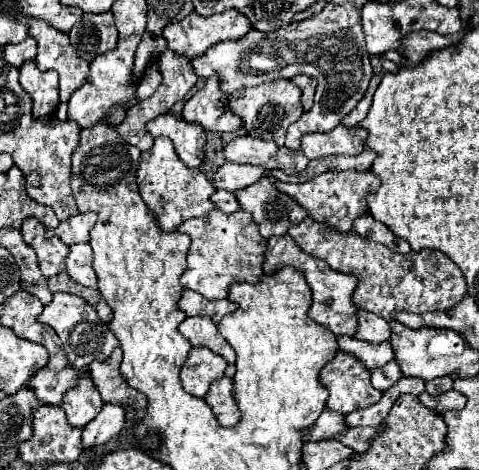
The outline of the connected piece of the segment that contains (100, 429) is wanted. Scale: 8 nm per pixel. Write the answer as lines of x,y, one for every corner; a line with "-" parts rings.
106,404
96,420
86,424
84,434
82,434
82,444
84,448
94,448
106,444
112,436
116,436
124,426
124,408

